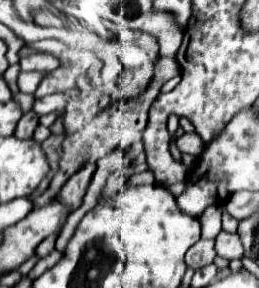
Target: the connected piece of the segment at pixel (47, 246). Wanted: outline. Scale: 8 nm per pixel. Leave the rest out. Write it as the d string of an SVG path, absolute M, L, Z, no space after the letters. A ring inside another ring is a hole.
M55 233L55 235L49 235L47 239L43 239L43 243L39 243L35 255L37 255L39 259L45 257L45 255L49 255L49 253L55 249L55 239L57 239L57 233Z

